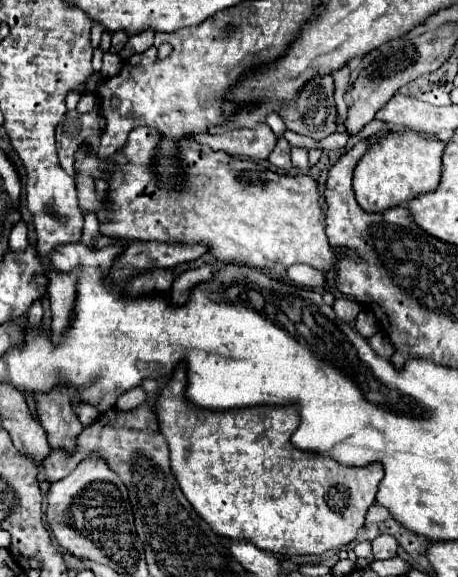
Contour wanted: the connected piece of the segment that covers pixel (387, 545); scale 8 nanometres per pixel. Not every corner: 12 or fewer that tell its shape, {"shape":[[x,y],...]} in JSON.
{"shape":[[392,535],[372,541],[374,559],[396,557],[398,541]]}

